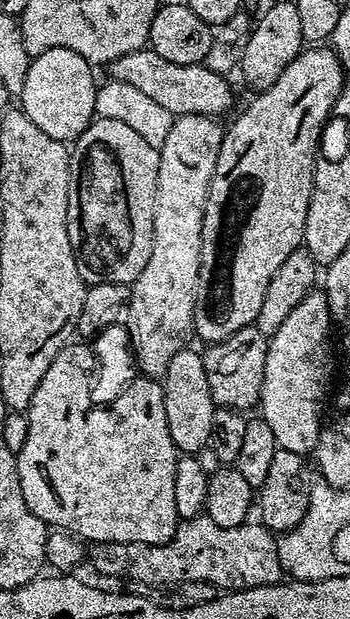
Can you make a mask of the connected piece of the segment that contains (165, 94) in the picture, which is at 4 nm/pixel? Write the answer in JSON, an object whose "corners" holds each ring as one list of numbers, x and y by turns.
{"corners":[[148,46,109,62,107,70,116,83,135,86,135,90,140,90,147,94,147,98,159,102,159,106,163,106,163,110,175,118,187,114,221,118,233,104,233,88,225,81,228,79,222,73,205,67,204,63,167,62,167,58,159,58,159,54,155,54]]}

